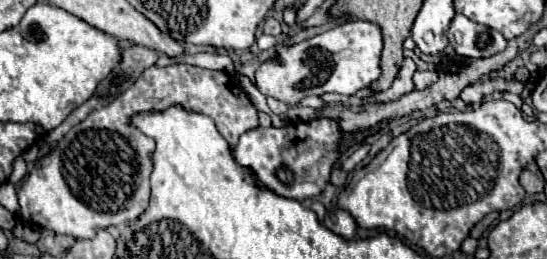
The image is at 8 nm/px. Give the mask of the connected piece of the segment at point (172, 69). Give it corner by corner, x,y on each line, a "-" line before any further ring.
175,64
165,68
151,66
139,76
135,84
129,86
125,94
117,96
117,100
113,100
109,106
93,110
83,122
79,122
65,134
63,138
65,144
59,144
57,148
53,148
49,154
41,158
41,164
35,164
33,172
25,176
25,180
21,182
21,188
17,190
19,220
23,224
35,224
39,228
53,230
57,234
69,234
75,238
93,238
101,228
135,220
147,208
147,202
149,202
149,176
153,170
149,154
153,152
155,144
151,138
143,136
137,128
131,128
129,120
135,112
163,110
171,104
181,104
189,110
211,116
217,124
217,130
231,144
231,148
237,144
243,132
259,126
257,108
251,104
247,92
239,84
235,84
225,72
205,70
191,64

